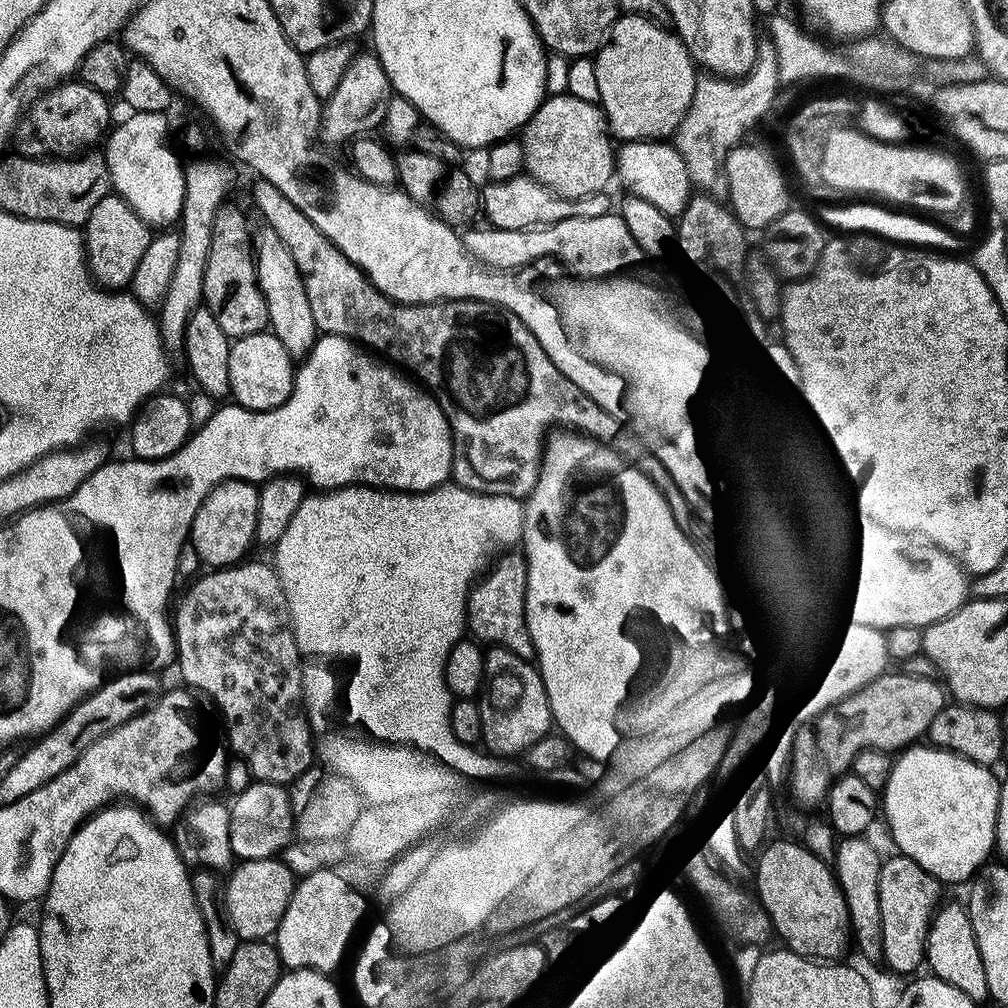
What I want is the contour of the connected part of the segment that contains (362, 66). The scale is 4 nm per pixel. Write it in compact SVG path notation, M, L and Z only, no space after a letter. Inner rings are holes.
M357 53L343 75L342 82L338 82L338 90L329 96L322 104L322 136L323 139L333 140L340 144L343 140L349 142L363 137L365 133L372 134L384 123L387 114L388 100L394 95L392 84L388 80L386 70L380 65L375 53Z

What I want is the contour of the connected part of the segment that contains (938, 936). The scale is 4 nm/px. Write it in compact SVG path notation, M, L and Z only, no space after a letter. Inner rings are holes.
M941 903L937 907L936 915L932 917L932 924L928 928L928 942L926 945L926 964L931 975L937 976L942 982L950 982L966 998L970 998L978 1006L983 1000L989 999L986 986L986 966L982 966L982 954L978 950L978 942L974 938L974 926L968 917L968 909L963 903Z

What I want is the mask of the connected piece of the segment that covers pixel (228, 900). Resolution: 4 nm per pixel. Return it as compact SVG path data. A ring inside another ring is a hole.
M267 856L240 860L228 874L224 886L224 905L237 936L241 941L268 940L275 937L298 883L298 877L290 870L290 866L286 866L283 859Z

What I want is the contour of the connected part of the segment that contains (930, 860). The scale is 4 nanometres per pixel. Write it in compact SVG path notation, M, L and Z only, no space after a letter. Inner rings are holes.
M909 746L895 757L892 765L892 773L882 790L882 816L888 819L888 828L892 831L892 840L897 844L899 855L908 856L918 866L922 866L932 876L941 882L956 884L959 880L964 882L971 881L972 877L984 867L989 859L988 855L993 855L994 845L996 843L996 815L998 814L998 798L1000 797L1000 780L992 777L993 769L983 764L976 764L973 760L967 760L965 756L959 756L956 752L950 752L947 748L938 748L935 746Z

